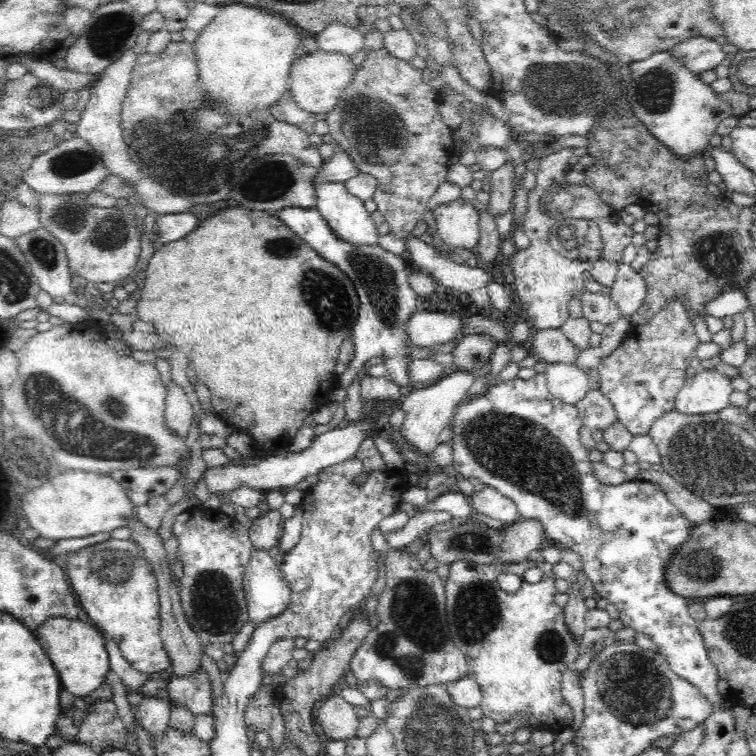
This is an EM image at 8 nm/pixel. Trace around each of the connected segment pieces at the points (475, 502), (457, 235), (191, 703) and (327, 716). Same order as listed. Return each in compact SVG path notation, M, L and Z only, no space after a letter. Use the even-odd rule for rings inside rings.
M485 487L480 492L475 492L471 496L471 500L470 506L473 512L484 514L494 520L512 524L520 518L516 503L512 499L500 495L500 492L492 487Z
M459 197L453 202L440 204L433 211L438 238L454 248L474 248L479 242L479 211L470 202Z
M204 668L187 677L169 677L167 684L170 702L185 705L194 717L213 712L212 682Z
M331 695L318 710L317 720L330 740L353 739L359 728L355 708L341 696Z

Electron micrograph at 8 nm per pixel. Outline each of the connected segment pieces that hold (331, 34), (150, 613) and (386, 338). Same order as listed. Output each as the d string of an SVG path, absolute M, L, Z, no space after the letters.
M343 23L329 24L314 36L319 49L330 54L352 56L364 50L364 34L356 27L346 26Z
M110 537L66 554L67 576L83 617L118 643L122 656L136 671L169 673L172 661L160 639L160 601L157 576L149 559L132 539Z
M287 207L274 214L294 232L294 235L310 245L310 248L320 257L333 261L334 265L338 266L338 269L342 270L353 282L359 296L359 311L353 324L352 334L355 345L354 358L349 362L344 373L338 376L339 384L330 399L335 403L343 401L355 374L359 374L364 363L370 361L371 358L384 359L382 363L387 369L386 376L395 386L408 386L414 383L410 380L408 370L413 360L414 350L409 348L411 342L407 328L410 318L422 307L407 279L408 261L384 250L382 246L352 247L340 241L316 208Z

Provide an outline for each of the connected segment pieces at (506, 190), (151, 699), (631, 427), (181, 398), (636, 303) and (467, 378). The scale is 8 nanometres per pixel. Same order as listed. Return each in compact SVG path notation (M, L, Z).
M508 160L496 170L491 172L488 182L491 184L489 192L490 201L487 204L490 207L490 214L501 216L510 210L514 196L514 187L512 182L515 178L514 163Z
M143 696L135 711L144 731L158 739L162 737L170 722L170 702L156 696Z
M676 296L646 321L632 326L624 342L600 361L599 389L611 400L619 421L632 436L645 435L654 420L674 409L678 391L688 382L686 368L700 344L688 309Z
M170 381L165 398L165 424L168 424L173 432L186 435L190 430L193 416L194 409L190 399L178 384Z
M617 264L616 272L615 282L610 287L610 298L618 305L622 316L630 318L642 303L647 285L641 275L628 264Z
M456 369L437 383L408 394L401 404L401 409L405 412L405 419L398 430L400 436L407 440L414 450L421 452L424 456L432 454L438 444L438 434L447 427L447 422L451 420L455 406L460 400L463 400L478 375L478 372Z

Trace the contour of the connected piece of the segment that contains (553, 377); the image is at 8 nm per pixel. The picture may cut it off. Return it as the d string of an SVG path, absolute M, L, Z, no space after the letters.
M546 363L545 375L549 391L562 402L575 405L589 392L588 377L576 363Z

